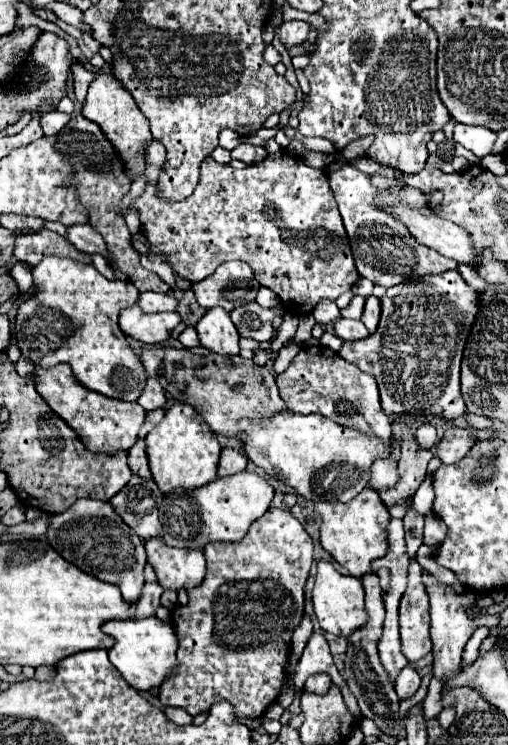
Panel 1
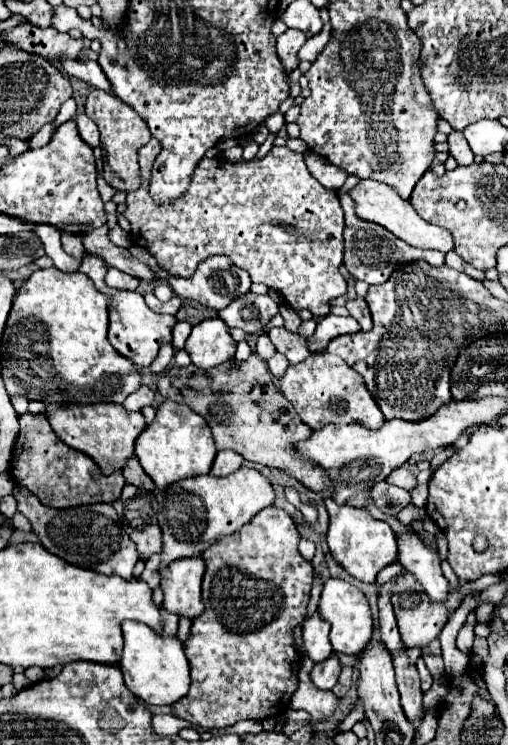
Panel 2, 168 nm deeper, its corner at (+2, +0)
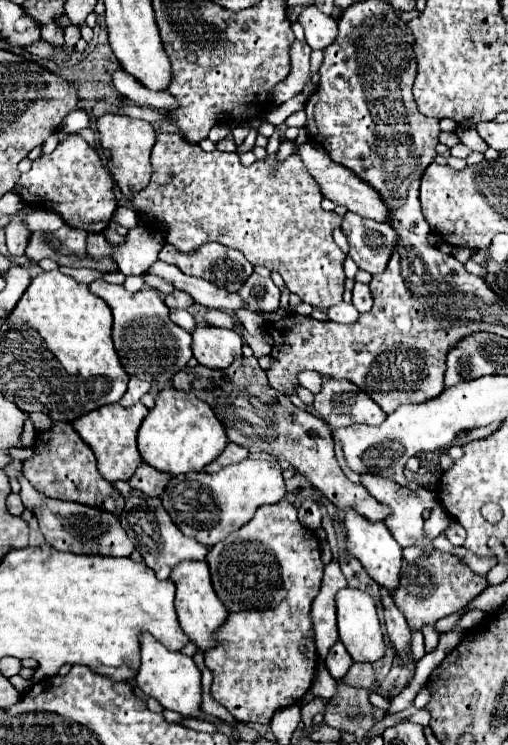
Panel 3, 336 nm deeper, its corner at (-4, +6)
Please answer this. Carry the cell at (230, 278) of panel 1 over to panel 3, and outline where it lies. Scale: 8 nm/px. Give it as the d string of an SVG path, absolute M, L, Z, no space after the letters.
M206 243L206 245L202 245L202 247L200 247L196 253L192 253L192 255L184 255L184 253L176 251L172 245L164 245L162 251L158 253L158 259L176 265L184 275L202 277L202 279L206 279L206 281L210 281L210 283L216 283L218 287L226 289L228 293L236 293L236 291L240 289L240 285L242 285L242 283L252 275L252 271L254 271L252 263L248 263L240 251L234 251L234 249L224 247L224 245L220 245L220 243Z

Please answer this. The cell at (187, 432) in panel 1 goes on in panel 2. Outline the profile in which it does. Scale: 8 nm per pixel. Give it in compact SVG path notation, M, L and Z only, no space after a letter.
M164 401L156 409L154 421L138 435L134 453L144 467L144 471L152 477L158 489L168 487L170 483L176 483L180 479L188 477L198 477L204 473L210 473L210 467L216 457L216 445L212 439L212 431L204 417L194 413L190 407L174 403L174 401Z

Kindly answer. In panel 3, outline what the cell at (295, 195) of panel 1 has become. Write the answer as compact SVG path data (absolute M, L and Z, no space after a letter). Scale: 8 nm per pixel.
M158 133L150 161L154 169L152 179L146 189L134 193L132 205L140 215L146 215L156 229L164 231L166 243L174 245L182 253L196 253L200 245L216 241L242 251L252 265L278 271L288 289L314 309L328 311L332 305L342 301L346 281L342 263L346 255L332 239L332 231L340 227L342 217L320 207L322 193L318 183L310 177L310 173L306 173L306 165L302 165L302 159L296 153L284 161L278 159L278 153L266 155L250 167L244 167L238 153L206 153L198 145L184 141L178 133Z

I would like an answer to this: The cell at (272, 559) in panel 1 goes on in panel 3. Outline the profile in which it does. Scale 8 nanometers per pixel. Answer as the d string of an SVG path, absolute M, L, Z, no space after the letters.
M282 499L274 505L258 507L256 515L244 527L210 547L206 563L214 591L228 609L224 625L214 633L216 645L204 653L204 663L214 675L212 697L226 707L236 721L270 723L276 711L298 703L314 681L316 645L310 625L310 605L320 591L324 575L320 545L312 531L300 525L296 507Z

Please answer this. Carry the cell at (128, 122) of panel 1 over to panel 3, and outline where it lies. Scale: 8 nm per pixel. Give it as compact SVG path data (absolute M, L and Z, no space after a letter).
M104 113L104 115L100 115L96 119L96 127L98 127L98 133L100 133L100 145L104 149L104 155L108 157L112 177L118 183L118 187L124 191L124 195L128 195L128 199L130 199L132 193L142 191L150 181L150 173L152 173L150 151L152 151L152 147L156 143L156 131L154 131L152 123L142 121L142 119L134 119L134 117L128 117L128 115L120 115L120 113Z

